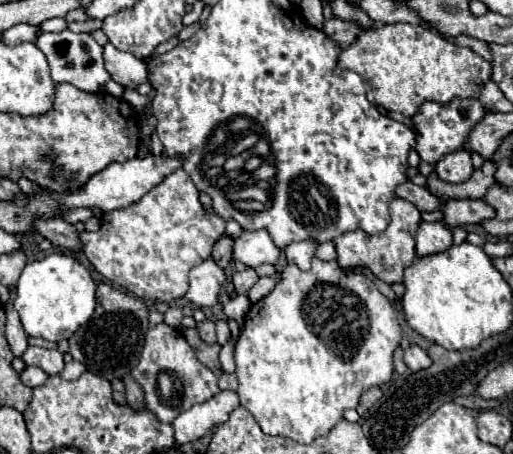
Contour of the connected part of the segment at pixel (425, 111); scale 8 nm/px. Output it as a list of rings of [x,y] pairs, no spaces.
[[[455,98],[449,104],[437,104],[437,102],[423,102],[417,110],[417,114],[411,118],[411,130],[415,132],[415,150],[423,162],[435,164],[439,158],[443,158],[449,152],[455,152],[463,148],[471,128],[483,120],[491,110],[481,104],[477,98]]]

